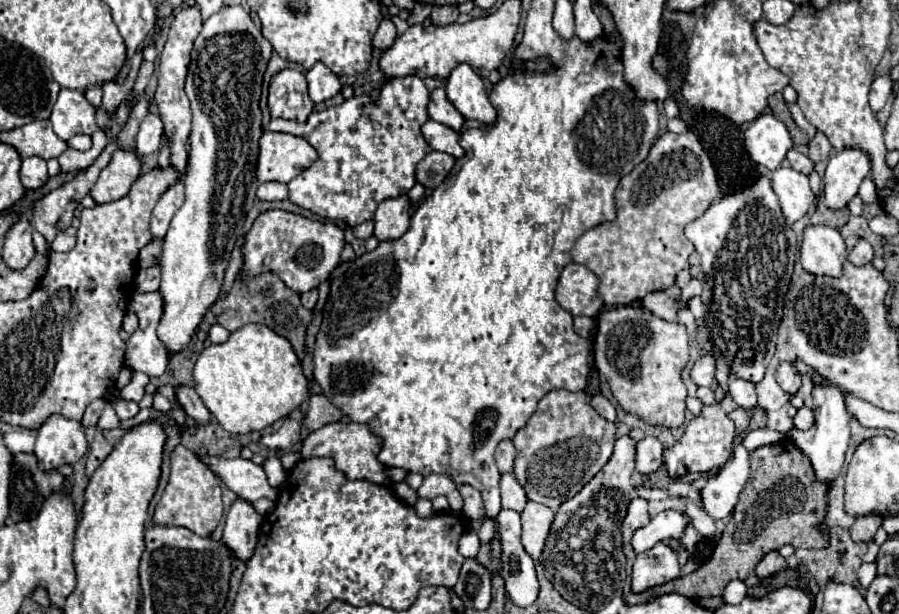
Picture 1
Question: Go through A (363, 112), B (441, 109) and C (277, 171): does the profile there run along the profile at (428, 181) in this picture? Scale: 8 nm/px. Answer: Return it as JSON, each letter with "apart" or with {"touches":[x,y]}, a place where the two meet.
{"A":{"touches":[417,165]},"B":"apart","C":"apart"}

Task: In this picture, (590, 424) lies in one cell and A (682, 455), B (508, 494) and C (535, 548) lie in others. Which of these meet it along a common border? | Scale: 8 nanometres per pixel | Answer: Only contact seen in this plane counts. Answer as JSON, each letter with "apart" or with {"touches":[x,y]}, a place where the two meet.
{"A":"apart","B":{"touches":[520,485]},"C":{"touches":[543,504]}}

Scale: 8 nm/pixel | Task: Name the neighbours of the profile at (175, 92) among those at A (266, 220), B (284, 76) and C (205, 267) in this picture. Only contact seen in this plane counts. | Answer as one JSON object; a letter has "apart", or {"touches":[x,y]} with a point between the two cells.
{"A":"apart","B":"apart","C":{"touches":[185,79]}}

